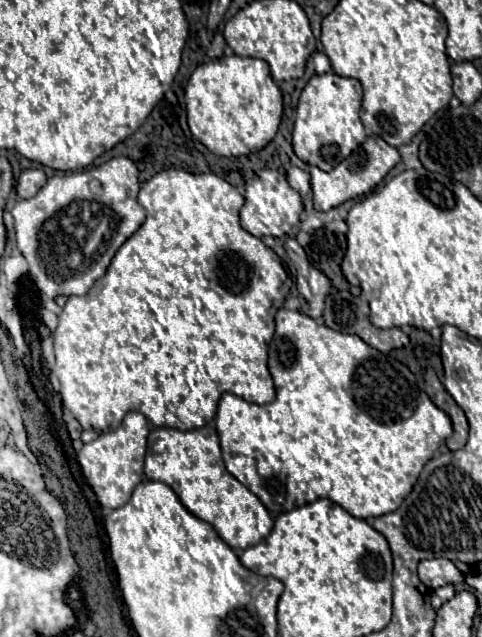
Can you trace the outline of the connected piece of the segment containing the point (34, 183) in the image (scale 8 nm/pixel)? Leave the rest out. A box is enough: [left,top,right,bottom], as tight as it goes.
[16,169,46,199]

